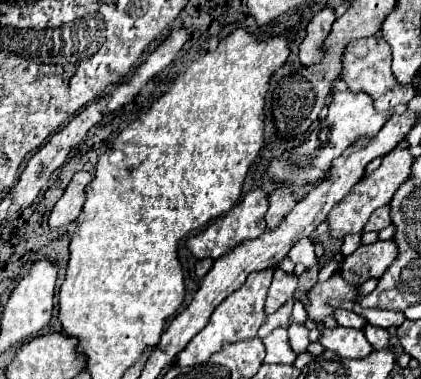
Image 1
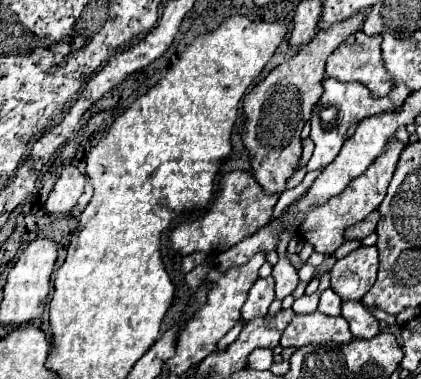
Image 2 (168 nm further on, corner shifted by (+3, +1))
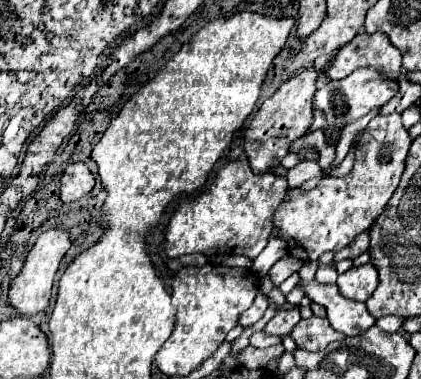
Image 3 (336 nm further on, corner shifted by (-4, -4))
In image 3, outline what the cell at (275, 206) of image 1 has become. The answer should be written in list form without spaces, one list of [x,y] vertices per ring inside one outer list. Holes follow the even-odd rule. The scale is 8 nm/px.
[[[303,69],[301,73],[297,73],[295,77],[291,77],[287,83],[283,83],[283,85],[275,91],[275,95],[269,97],[269,99],[259,107],[257,115],[253,117],[253,121],[249,123],[249,127],[247,127],[247,131],[245,131],[245,155],[247,155],[249,165],[251,165],[251,169],[253,169],[255,173],[271,171],[271,167],[279,165],[279,159],[289,153],[289,151],[287,151],[289,145],[291,145],[295,139],[299,139],[299,137],[307,131],[307,127],[313,123],[313,105],[311,105],[311,103],[313,103],[313,95],[315,95],[315,91],[317,91],[317,87],[315,87],[317,75],[319,75],[319,71],[315,71],[315,69]]]

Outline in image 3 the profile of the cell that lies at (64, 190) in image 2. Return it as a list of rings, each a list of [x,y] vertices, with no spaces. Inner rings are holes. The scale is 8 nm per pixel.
[[[85,163],[69,165],[61,175],[61,201],[71,203],[85,197],[95,185],[95,179]]]

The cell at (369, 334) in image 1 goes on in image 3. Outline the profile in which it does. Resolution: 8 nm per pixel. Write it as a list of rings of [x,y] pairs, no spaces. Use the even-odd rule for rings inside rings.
[[[299,279],[297,285],[305,291],[305,297],[327,309],[327,319],[335,331],[343,335],[359,335],[375,325],[375,317],[371,317],[365,303],[345,299],[337,285],[323,285],[317,279]]]

